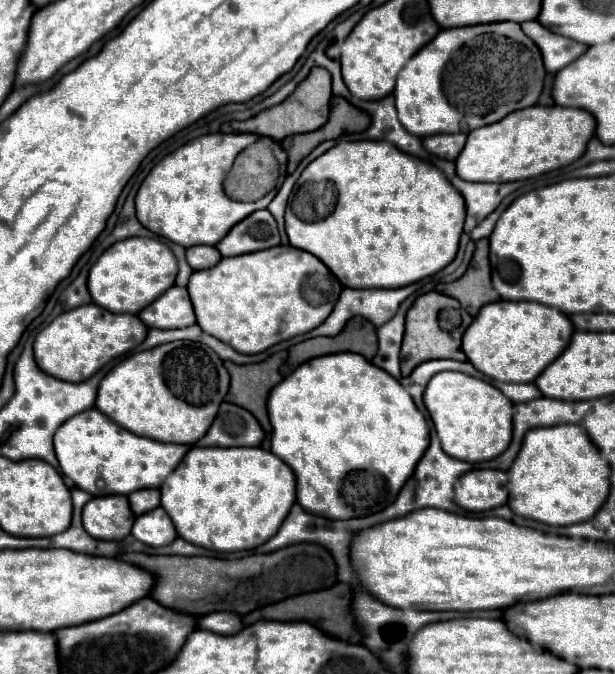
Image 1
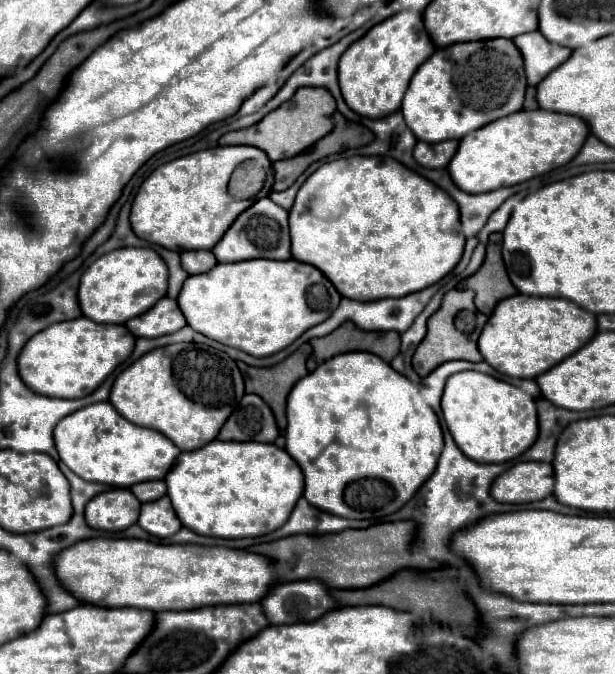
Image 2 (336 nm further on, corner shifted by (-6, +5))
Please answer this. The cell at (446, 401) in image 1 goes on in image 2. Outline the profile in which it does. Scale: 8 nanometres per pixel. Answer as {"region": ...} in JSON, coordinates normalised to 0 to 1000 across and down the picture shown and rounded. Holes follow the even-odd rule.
{"region":[[[777,550],[732,556],[719,586],[719,610],[748,669],[780,687],[833,684],[872,654],[875,622],[868,589],[823,565]]]}

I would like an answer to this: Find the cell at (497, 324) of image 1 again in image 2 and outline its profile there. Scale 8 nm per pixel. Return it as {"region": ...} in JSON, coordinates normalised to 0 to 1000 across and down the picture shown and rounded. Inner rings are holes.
{"region":[[[842,435],[807,453],[780,494],[777,521],[787,536],[816,556],[872,562],[878,553],[950,515],[966,494],[969,467],[950,461],[937,450],[911,441],[865,441]]]}

